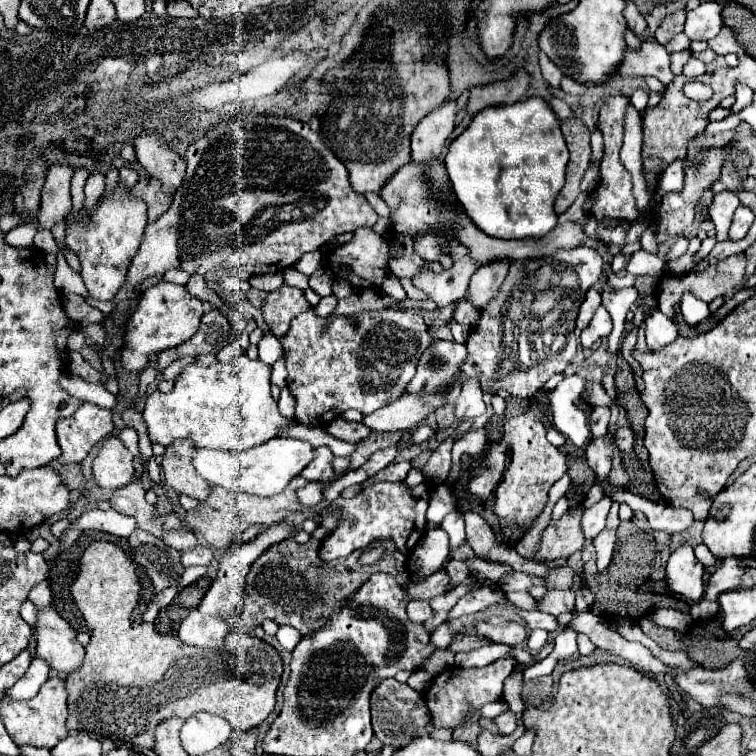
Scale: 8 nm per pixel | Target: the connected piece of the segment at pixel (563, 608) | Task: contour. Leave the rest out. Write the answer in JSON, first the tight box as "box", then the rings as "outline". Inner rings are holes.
{"box":[536,590,574,614],"outline":[[[548,590],[542,600],[536,600],[538,610],[546,614],[564,614],[574,610],[574,592],[572,590]]]}

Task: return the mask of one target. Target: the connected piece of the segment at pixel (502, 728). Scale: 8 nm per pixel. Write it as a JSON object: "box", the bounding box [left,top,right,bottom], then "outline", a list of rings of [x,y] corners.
{"box":[493,710,516,734],"outline":[[[511,710],[495,717],[493,721],[498,727],[498,734],[512,734],[516,730],[516,716]]]}

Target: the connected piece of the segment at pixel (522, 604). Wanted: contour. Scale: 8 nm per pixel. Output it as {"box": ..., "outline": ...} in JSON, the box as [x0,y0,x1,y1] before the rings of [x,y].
{"box":[505,591,536,610],"outline":[[[527,591],[507,592],[505,596],[519,608],[536,610],[536,608],[534,608],[534,599],[532,599],[533,597]]]}

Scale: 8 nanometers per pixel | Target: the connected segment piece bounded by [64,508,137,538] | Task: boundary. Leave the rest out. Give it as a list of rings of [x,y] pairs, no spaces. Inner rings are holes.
[[[88,510],[86,514],[82,514],[80,518],[71,523],[70,528],[64,532],[64,536],[72,530],[100,530],[100,532],[108,532],[117,537],[128,538],[134,530],[137,529],[137,523],[132,516],[124,516],[124,514],[116,514],[116,510]]]

